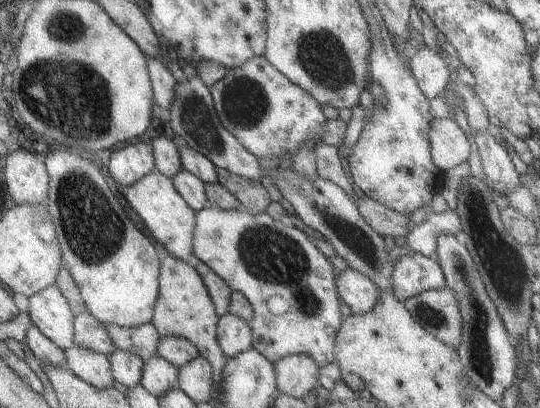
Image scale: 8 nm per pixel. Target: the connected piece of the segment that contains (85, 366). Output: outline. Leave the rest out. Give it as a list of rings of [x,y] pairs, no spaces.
[[[73,345],[64,350],[66,368],[98,389],[113,387],[115,382],[106,354]]]

